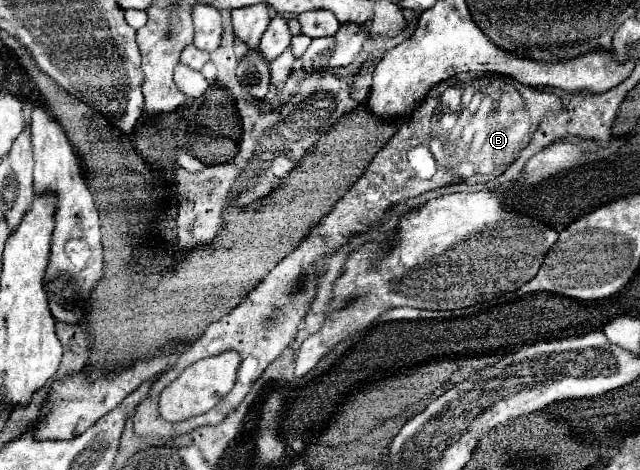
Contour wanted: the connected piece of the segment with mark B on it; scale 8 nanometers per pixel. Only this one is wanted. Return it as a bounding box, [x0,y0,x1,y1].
[134,75,562,437]

